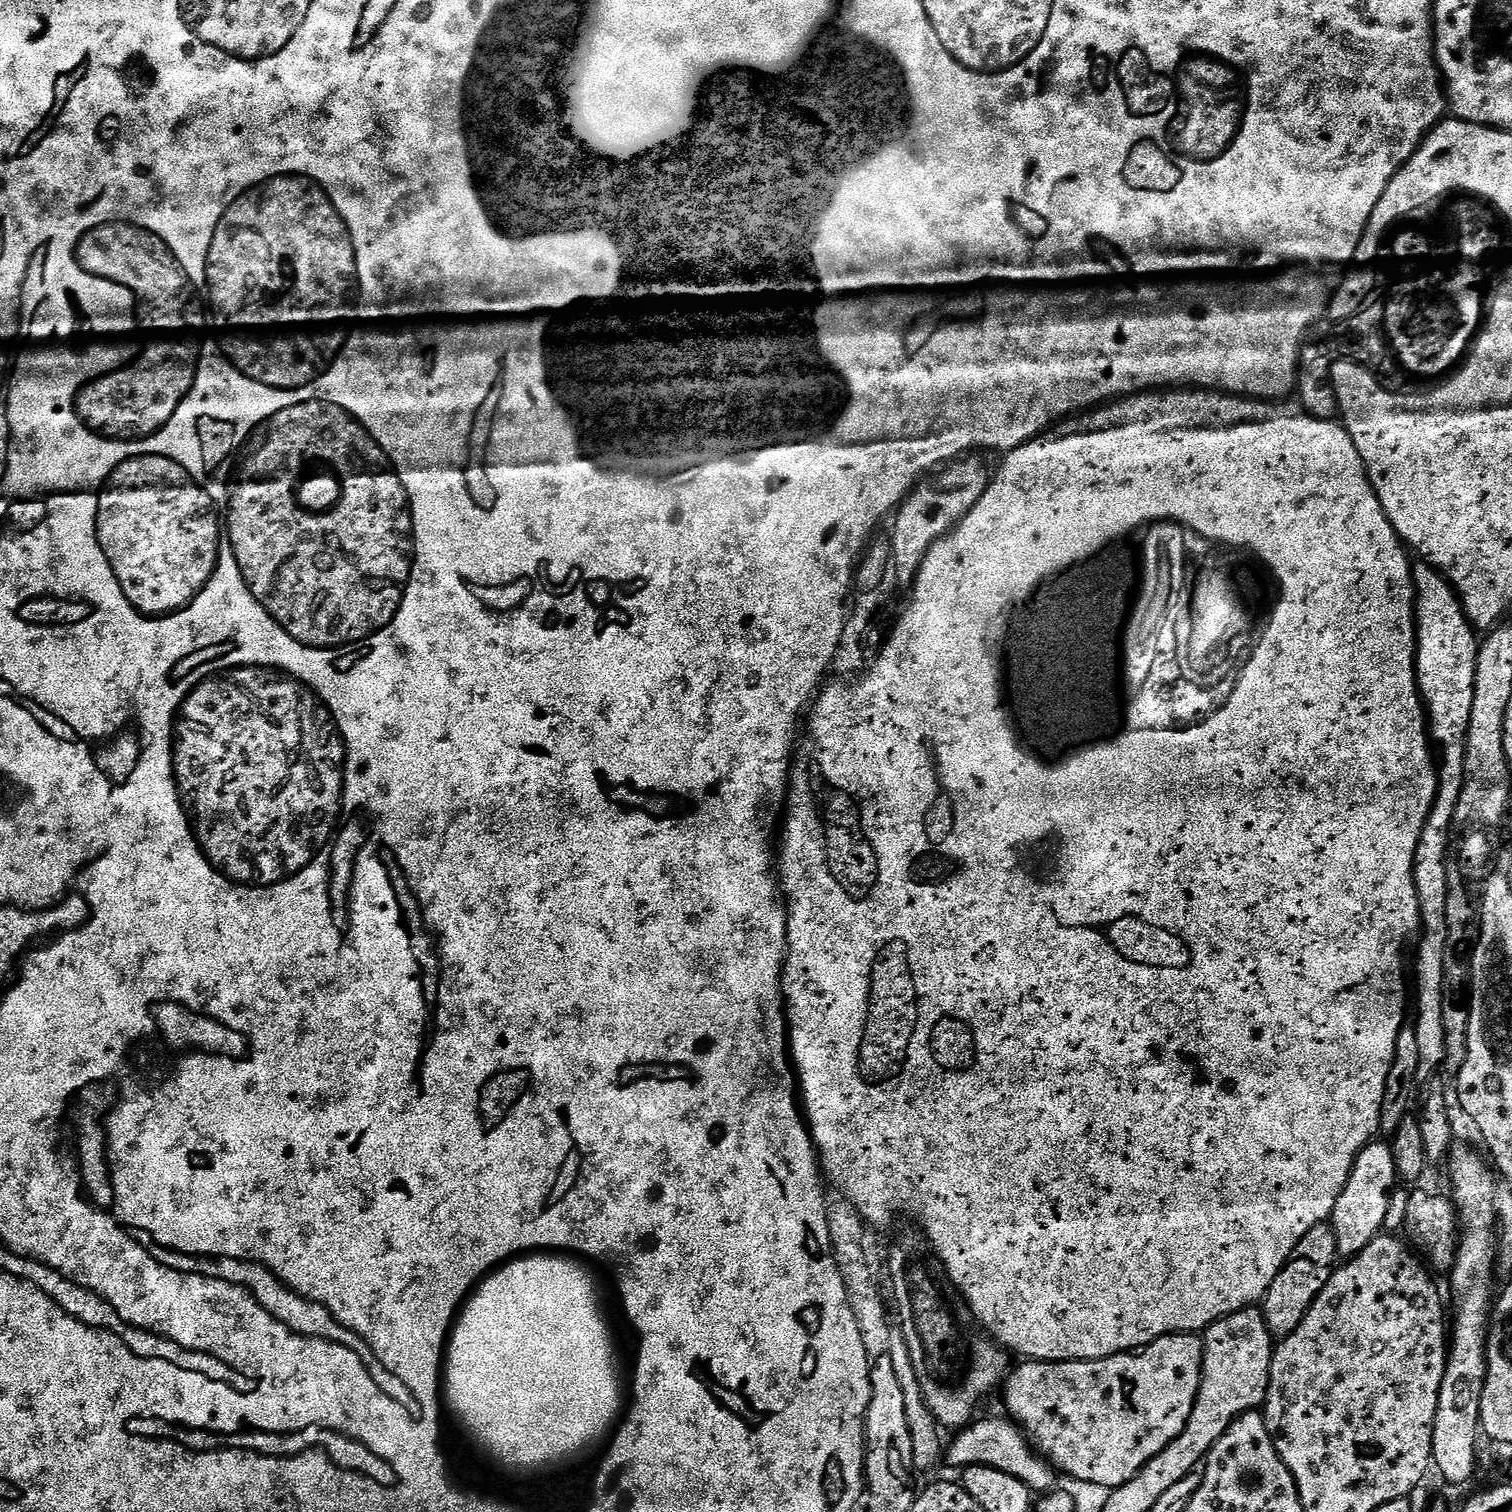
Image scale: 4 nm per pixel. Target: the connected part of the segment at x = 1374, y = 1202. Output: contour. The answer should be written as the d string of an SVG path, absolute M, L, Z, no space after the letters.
M1373 1139L1356 1156L1350 1170L1350 1178L1334 1202L1330 1227L1336 1239L1336 1251L1341 1257L1351 1258L1366 1250L1375 1236L1385 1231L1384 1223L1388 1220L1388 1195L1392 1187L1398 1184L1394 1155L1391 1154L1391 1143Z

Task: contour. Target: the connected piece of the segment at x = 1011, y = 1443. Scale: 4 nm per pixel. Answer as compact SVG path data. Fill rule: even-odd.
M977 1419L971 1426L957 1431L952 1445L946 1448L946 1460L963 1470L972 1464L981 1464L993 1467L994 1470L1005 1471L1006 1474L1018 1478L1030 1488L1033 1493L1047 1494L1057 1487L1057 1473L1053 1471L1047 1460L1041 1458L1028 1443L1023 1431L1011 1419L980 1420Z

